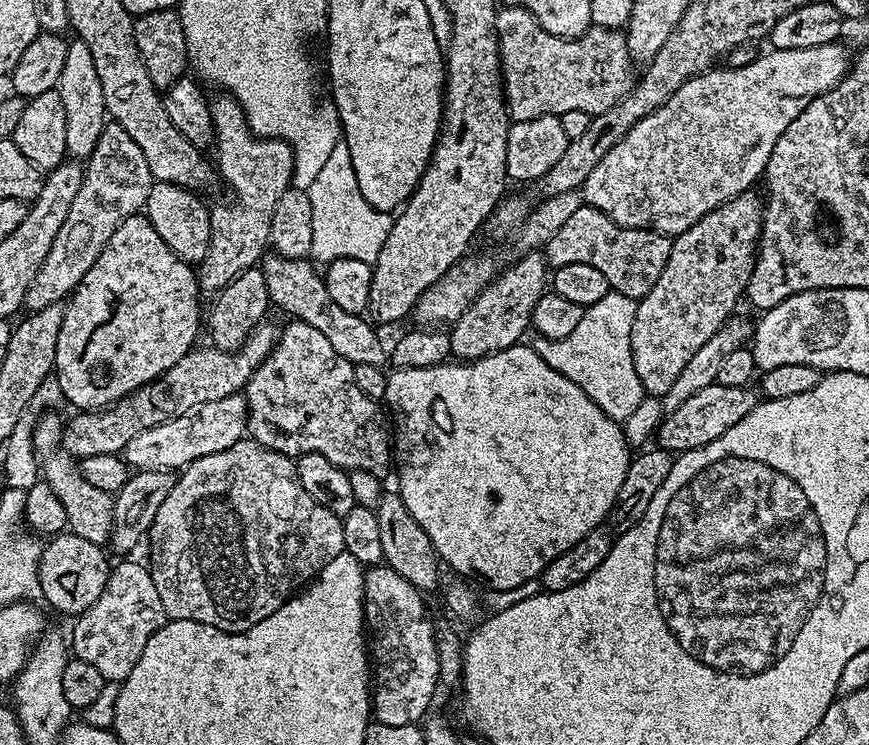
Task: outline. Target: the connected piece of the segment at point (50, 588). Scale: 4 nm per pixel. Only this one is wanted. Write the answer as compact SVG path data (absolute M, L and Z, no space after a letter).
M67 530L51 537L40 549L40 595L43 603L65 612L69 618L75 618L84 612L98 598L102 598L102 590L106 590L106 582L110 571L110 560L104 557L105 549L94 542L86 542L86 538L78 538Z

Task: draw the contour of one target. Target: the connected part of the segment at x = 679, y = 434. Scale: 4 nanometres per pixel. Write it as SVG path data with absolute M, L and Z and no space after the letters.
M715 383L706 386L706 390L698 390L698 394L690 394L678 410L667 413L658 427L659 447L667 452L679 454L689 452L698 446L706 446L714 442L714 438L722 438L730 426L738 426L750 410L758 403L758 396L751 387L739 388L738 386L722 386Z

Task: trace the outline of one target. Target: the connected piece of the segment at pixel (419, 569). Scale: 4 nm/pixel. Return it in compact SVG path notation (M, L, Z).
M385 491L383 498L375 506L378 518L378 531L382 542L383 563L393 568L410 586L414 586L421 594L428 594L432 587L439 585L442 580L440 568L442 561L434 550L434 542L430 542L430 534L418 526L414 514L406 510L406 502L402 502L399 491Z

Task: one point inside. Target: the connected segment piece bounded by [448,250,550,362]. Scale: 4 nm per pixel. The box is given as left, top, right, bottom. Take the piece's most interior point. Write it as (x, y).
(497, 319)

